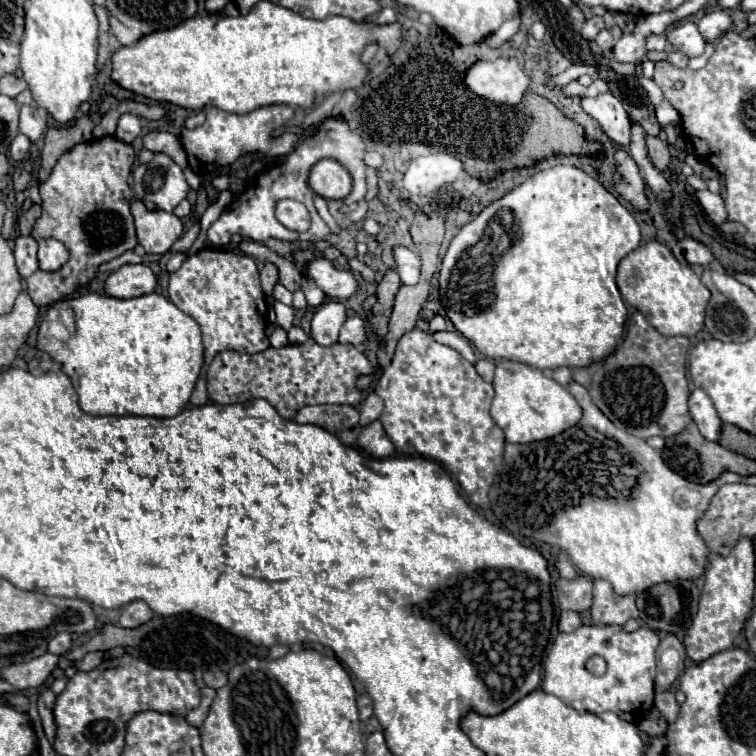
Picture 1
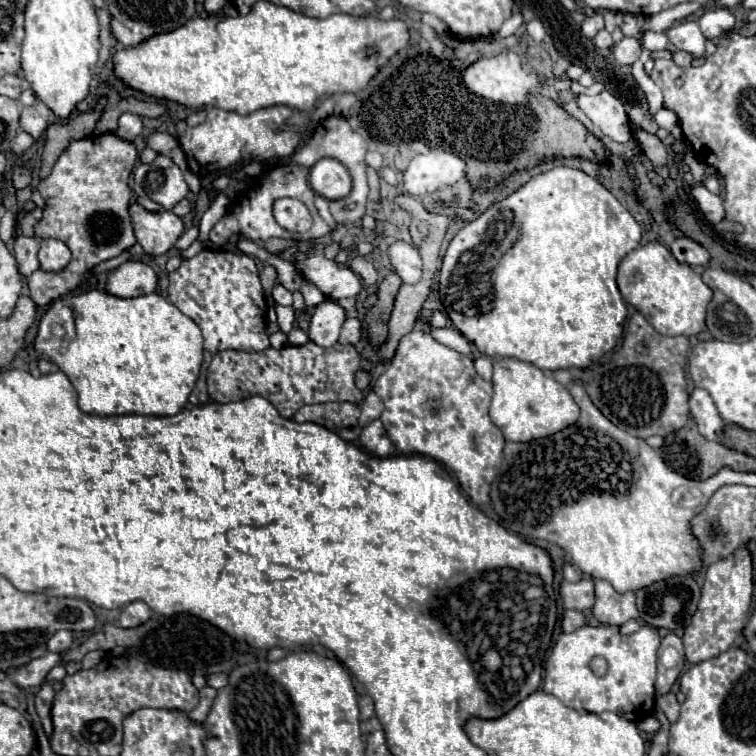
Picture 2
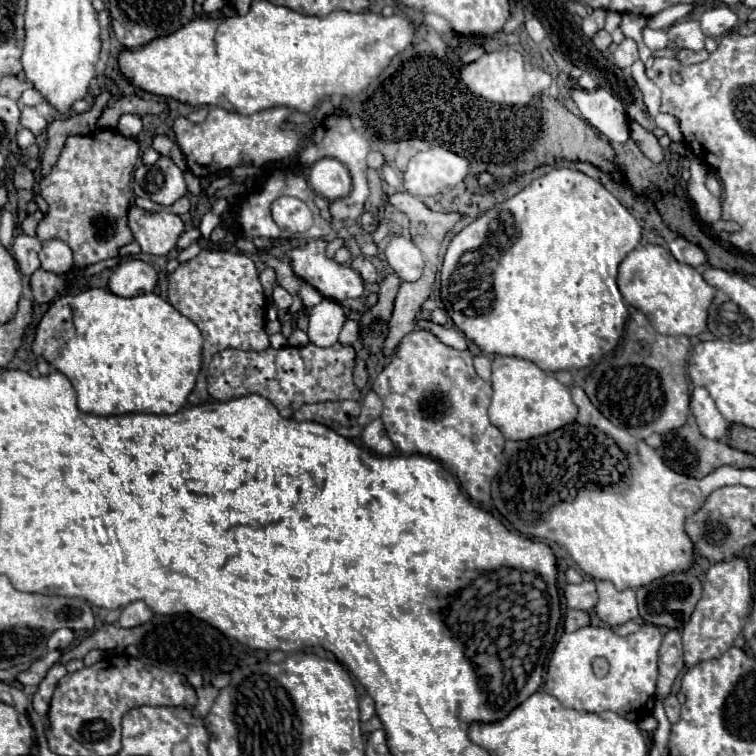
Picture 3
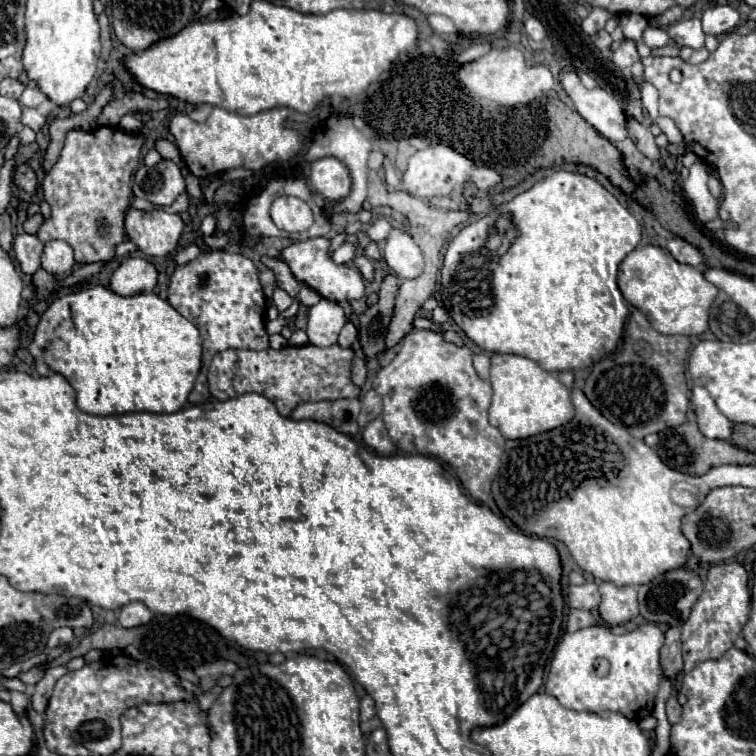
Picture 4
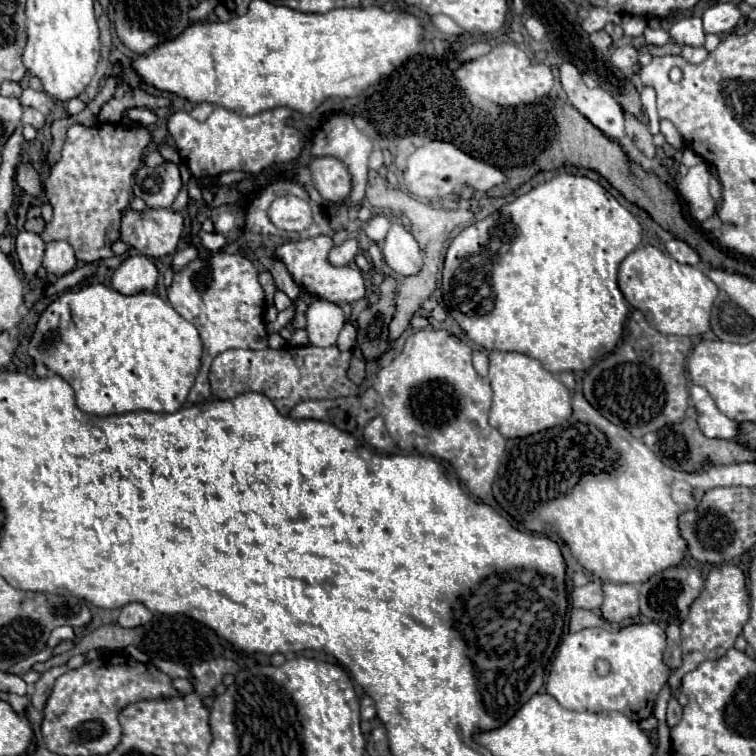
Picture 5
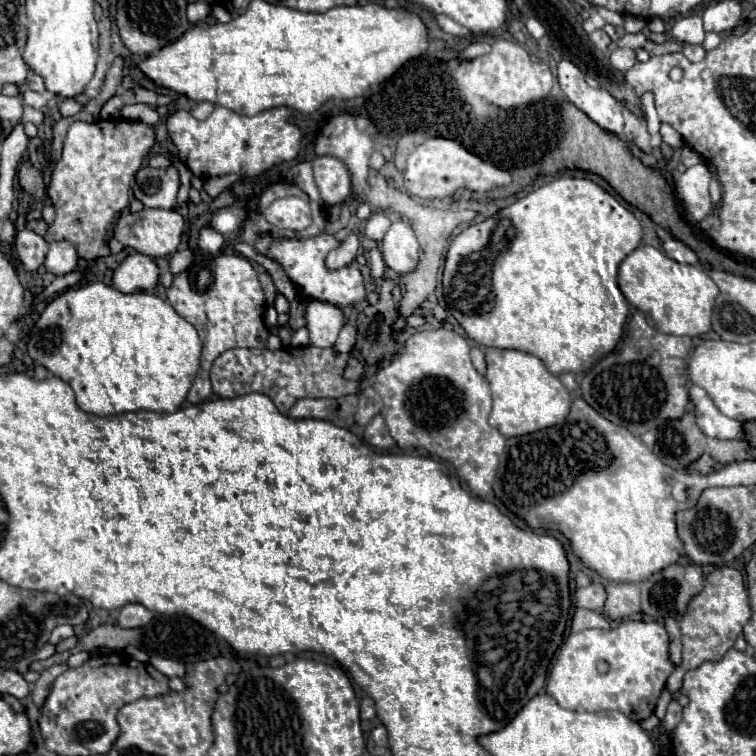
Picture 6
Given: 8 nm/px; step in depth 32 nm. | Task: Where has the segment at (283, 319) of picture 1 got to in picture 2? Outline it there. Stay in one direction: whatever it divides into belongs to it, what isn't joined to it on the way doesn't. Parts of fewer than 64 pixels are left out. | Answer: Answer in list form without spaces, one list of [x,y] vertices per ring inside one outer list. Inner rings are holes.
[[[276,304],[276,316],[278,316],[278,326],[284,334],[288,334],[294,326],[294,308],[292,306],[280,306]]]

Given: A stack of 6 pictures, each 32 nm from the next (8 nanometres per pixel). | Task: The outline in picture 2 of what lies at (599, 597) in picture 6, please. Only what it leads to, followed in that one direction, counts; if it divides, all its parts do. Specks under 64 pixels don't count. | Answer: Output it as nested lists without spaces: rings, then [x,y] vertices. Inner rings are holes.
[[[582,578],[578,582],[562,582],[560,584],[560,600],[566,610],[590,610],[594,604],[594,582],[590,578]]]

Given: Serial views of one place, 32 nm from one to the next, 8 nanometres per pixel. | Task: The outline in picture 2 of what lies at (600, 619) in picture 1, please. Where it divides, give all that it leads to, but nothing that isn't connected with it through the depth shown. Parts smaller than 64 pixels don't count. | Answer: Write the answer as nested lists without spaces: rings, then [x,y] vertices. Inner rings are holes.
[[[594,580],[594,586],[596,602],[592,606],[592,614],[600,624],[622,626],[630,618],[638,618],[636,596],[632,592],[618,594],[606,580]]]

